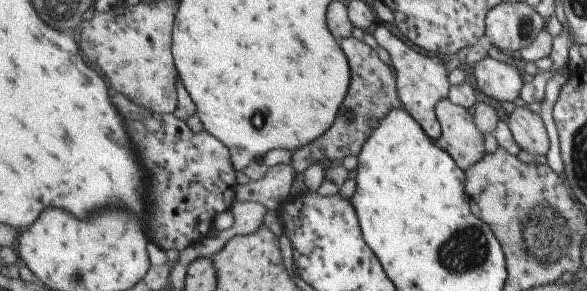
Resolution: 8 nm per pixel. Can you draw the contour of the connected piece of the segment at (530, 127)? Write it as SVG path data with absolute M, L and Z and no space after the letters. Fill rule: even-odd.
M530 105L516 107L508 121L513 138L521 150L534 156L545 156L550 150L550 138L539 113Z

